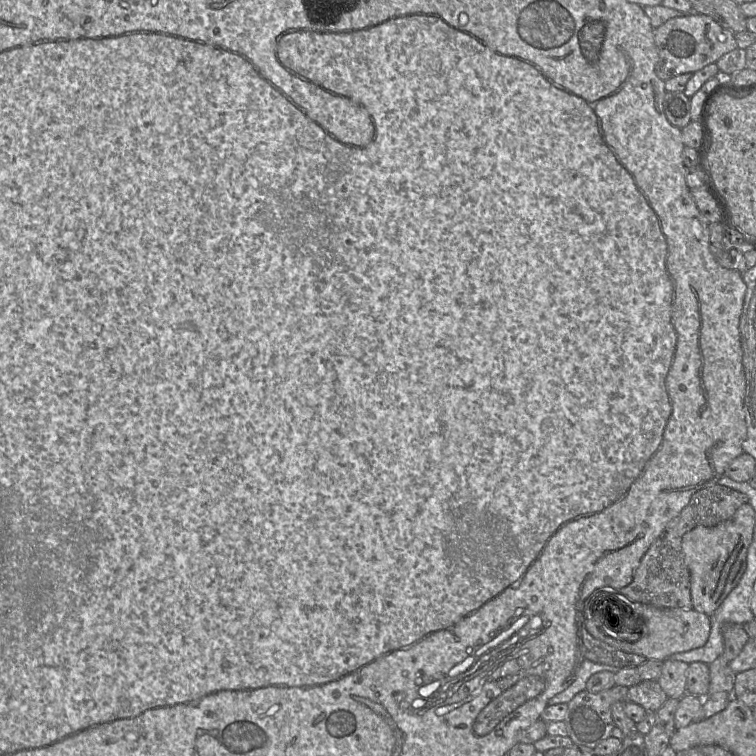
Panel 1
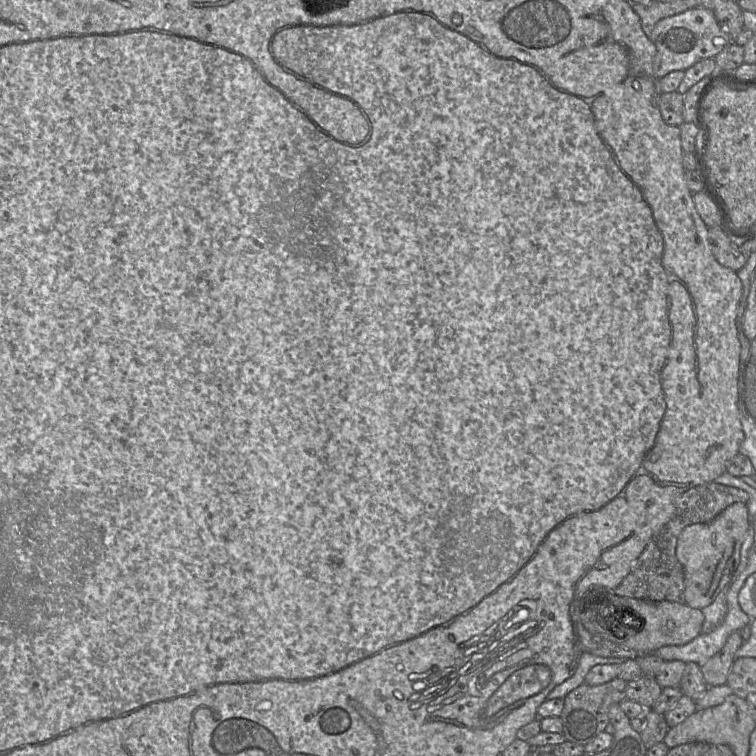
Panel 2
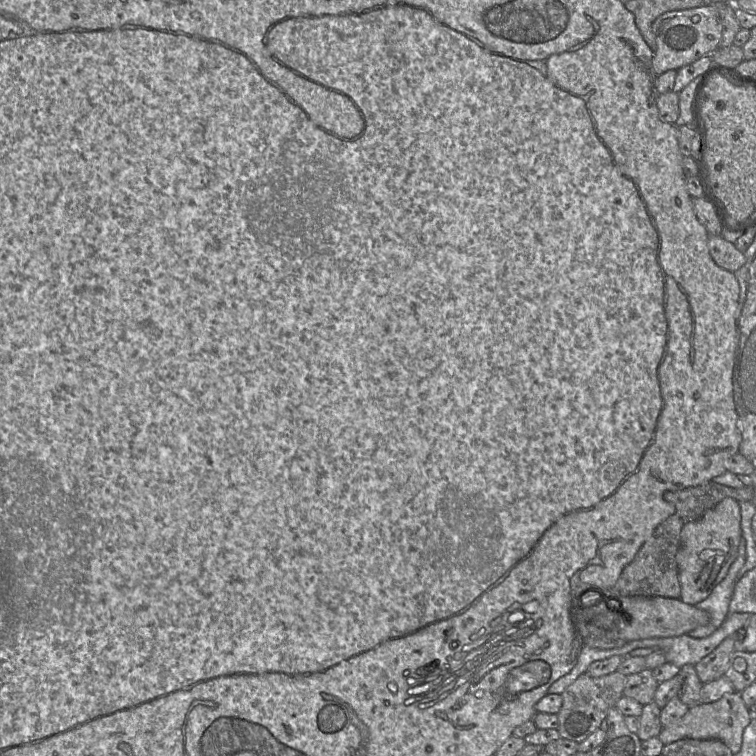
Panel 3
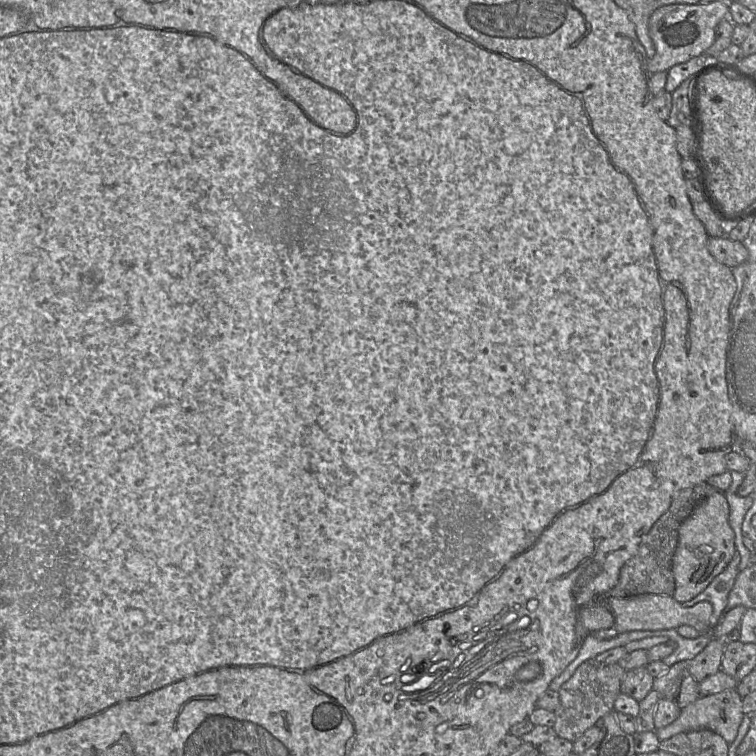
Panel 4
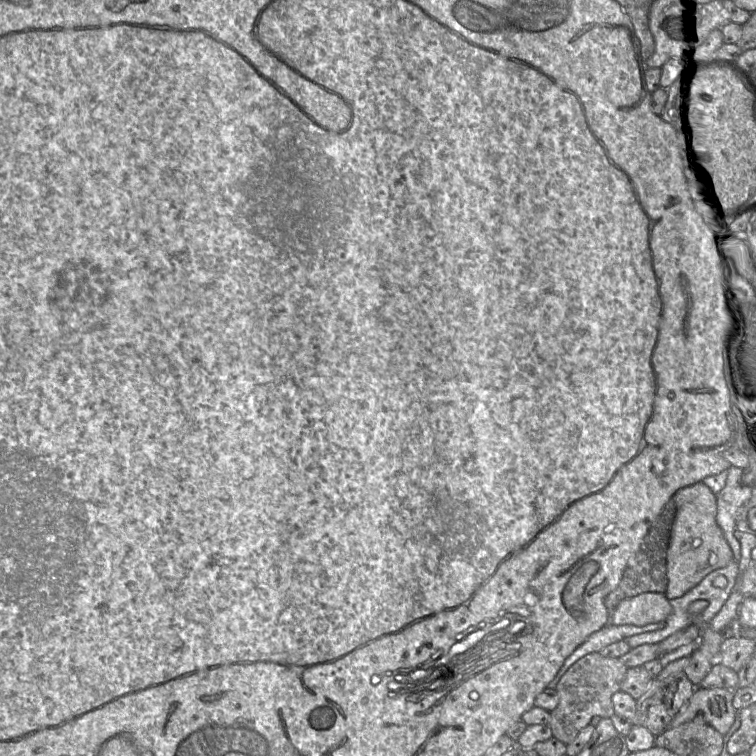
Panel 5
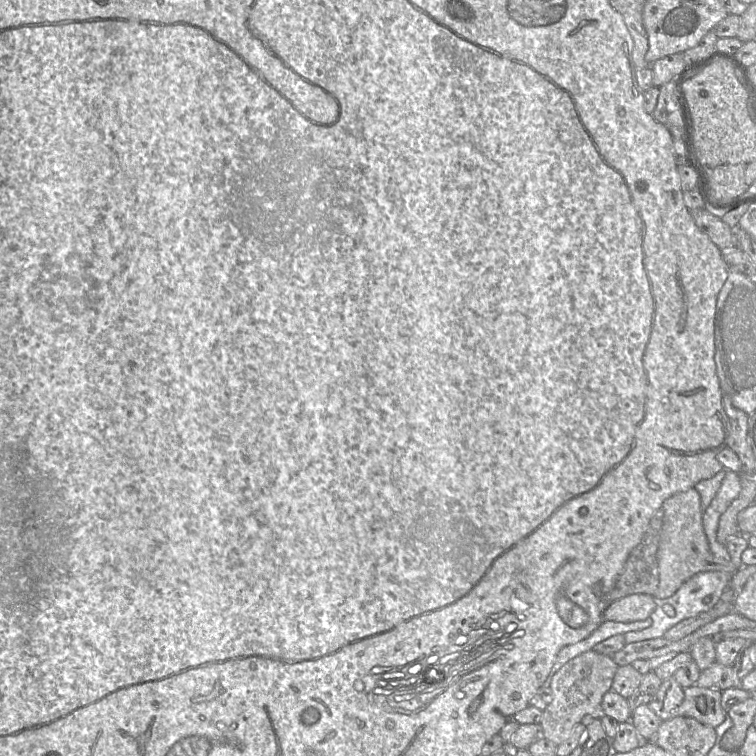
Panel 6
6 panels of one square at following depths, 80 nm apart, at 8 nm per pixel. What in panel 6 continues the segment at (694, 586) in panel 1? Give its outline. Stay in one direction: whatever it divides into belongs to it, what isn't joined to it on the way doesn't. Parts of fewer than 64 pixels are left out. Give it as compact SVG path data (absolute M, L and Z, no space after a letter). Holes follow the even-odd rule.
M694 488L666 499L662 513L663 524L657 553L659 585L654 597L665 599L673 596L695 574L723 568L722 562L726 560L716 557L710 550L703 528L700 495Z

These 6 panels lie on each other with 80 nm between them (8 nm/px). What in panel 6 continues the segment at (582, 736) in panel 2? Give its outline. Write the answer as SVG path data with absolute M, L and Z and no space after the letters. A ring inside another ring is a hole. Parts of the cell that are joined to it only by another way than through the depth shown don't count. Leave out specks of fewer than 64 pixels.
M595 650L587 651L569 660L552 678L550 688L553 691L553 699L543 710L540 722L544 737L560 745L570 737L573 727L581 723L585 715L597 719L604 717L603 696L612 690L618 667L611 656L601 655Z

